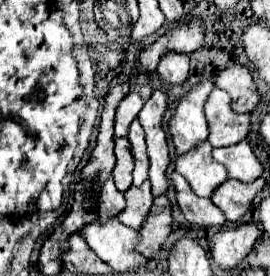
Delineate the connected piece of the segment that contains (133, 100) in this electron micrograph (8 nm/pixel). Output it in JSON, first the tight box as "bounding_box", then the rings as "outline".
{"bounding_box":[115,85,153,137],"outline":[[[133,85],[131,93],[119,103],[117,115],[115,115],[115,135],[117,137],[127,137],[129,133],[129,123],[139,115],[141,107],[149,99],[153,89],[149,85]]]}

